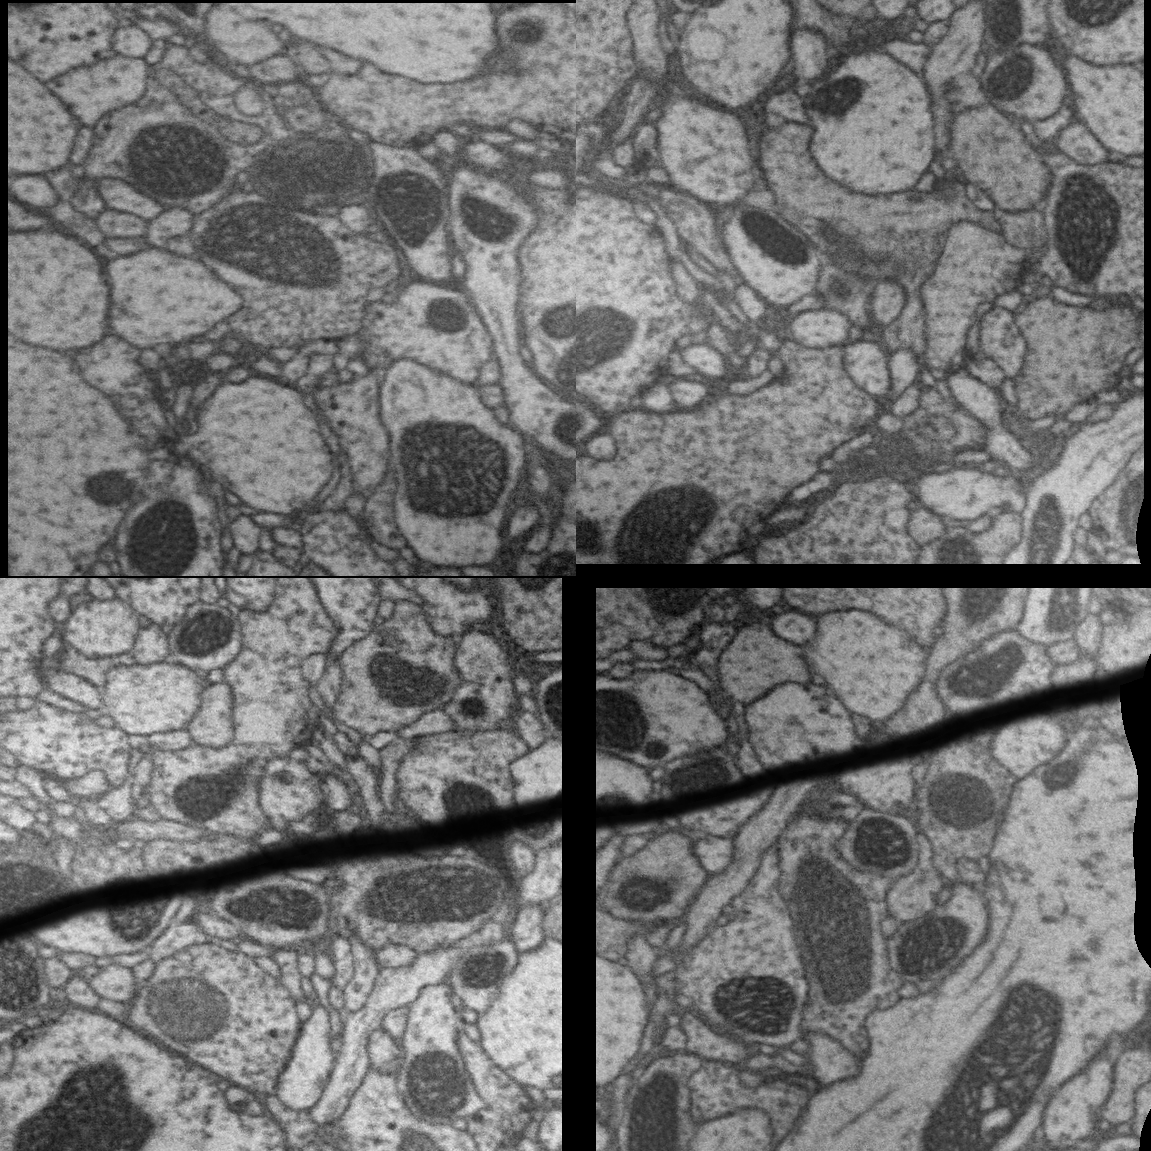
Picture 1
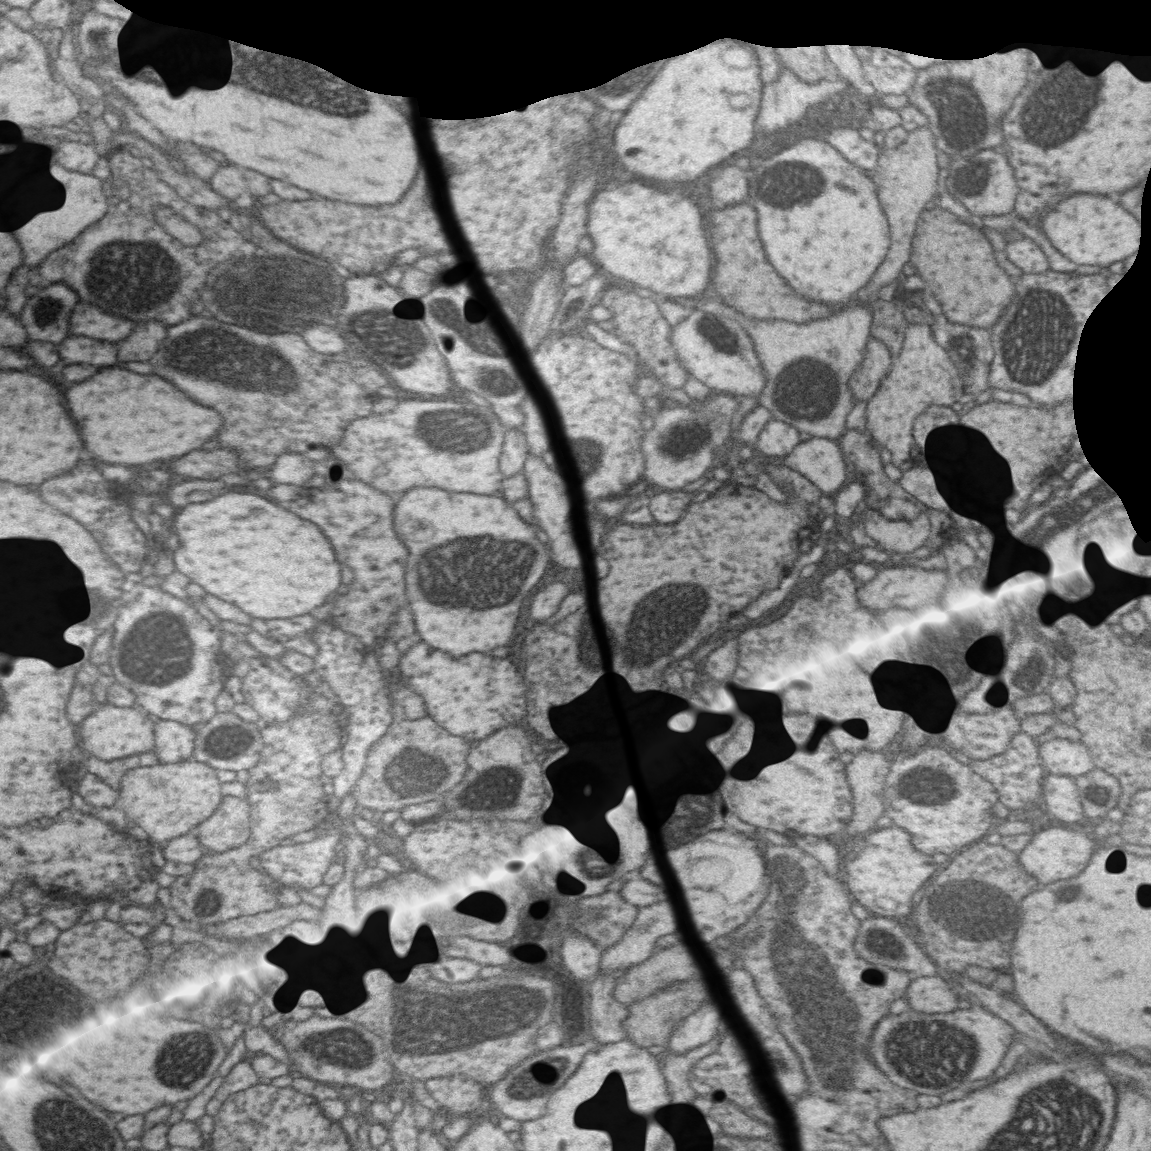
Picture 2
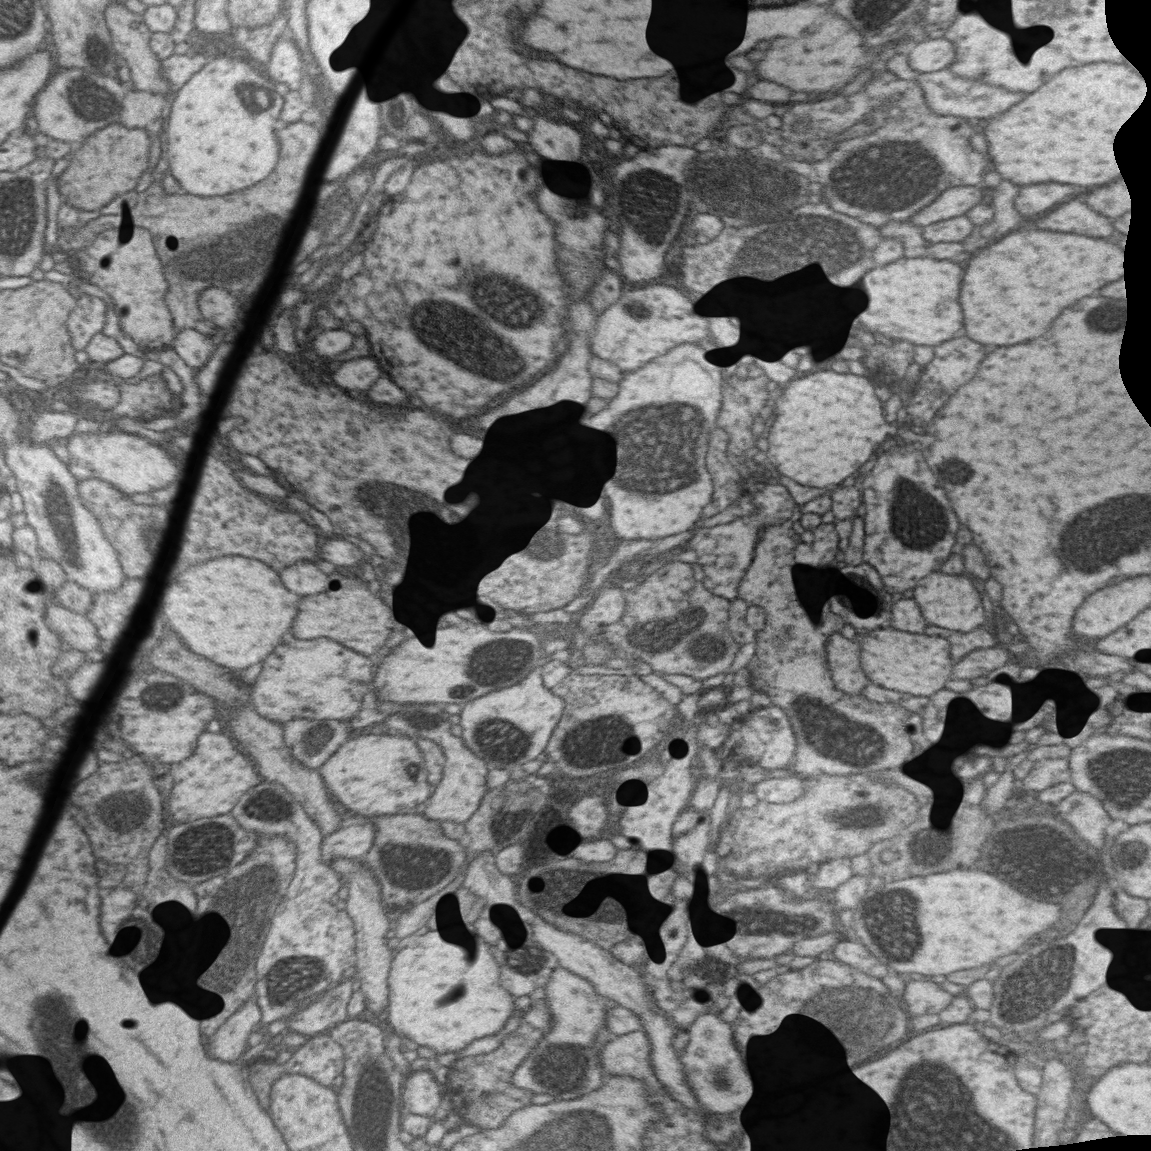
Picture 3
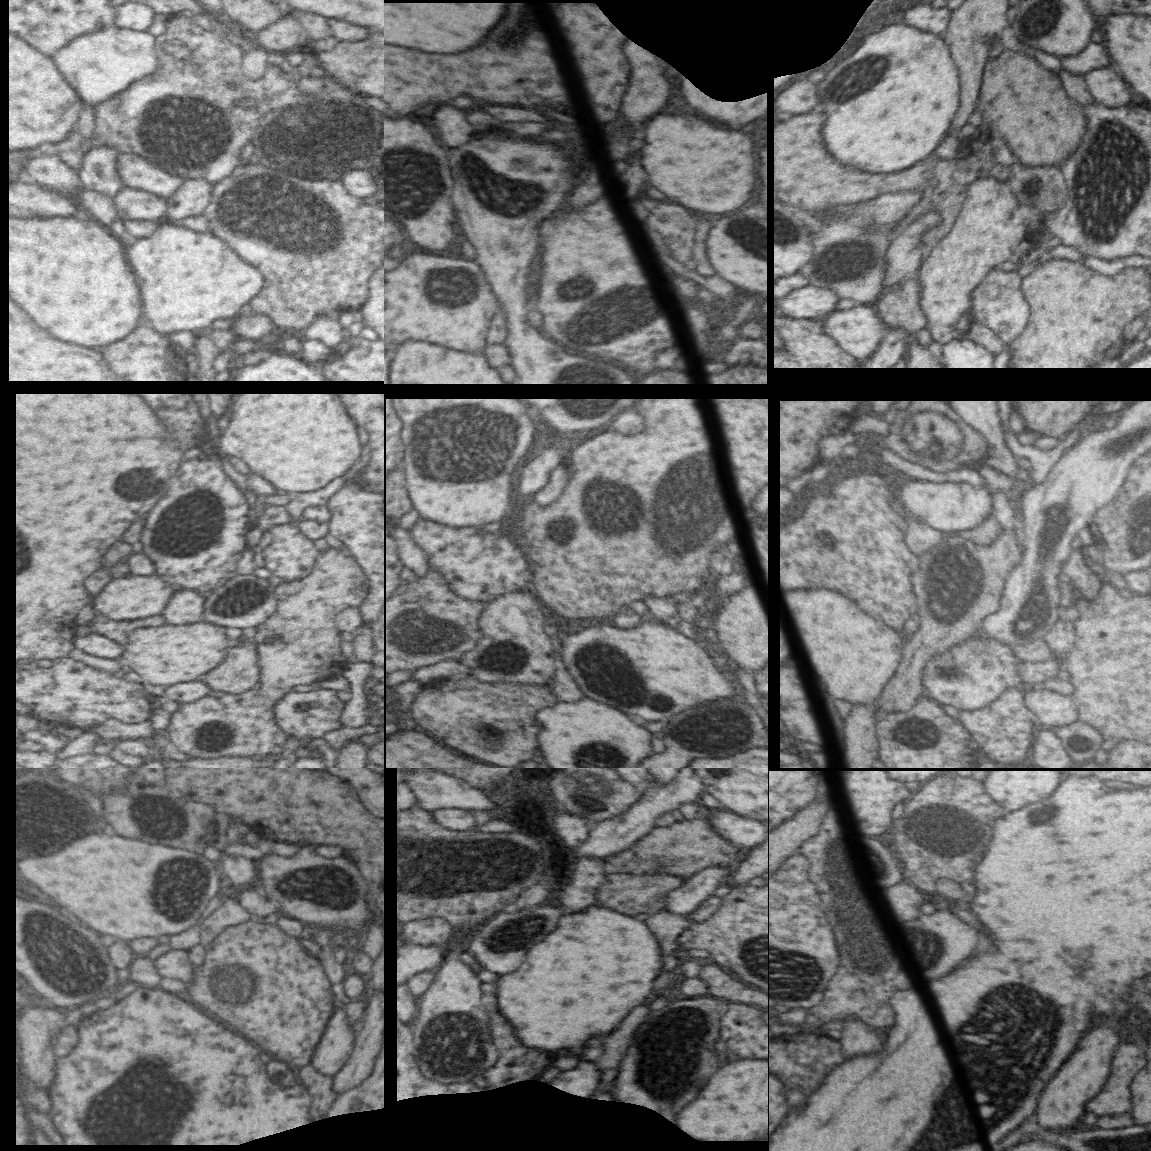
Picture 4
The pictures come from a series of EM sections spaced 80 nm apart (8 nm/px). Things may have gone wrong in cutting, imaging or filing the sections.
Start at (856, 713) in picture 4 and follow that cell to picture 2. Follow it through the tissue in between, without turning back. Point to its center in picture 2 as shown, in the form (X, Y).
(866, 773)

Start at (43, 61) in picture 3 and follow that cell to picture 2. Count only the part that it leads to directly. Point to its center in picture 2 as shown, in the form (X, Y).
(1091, 230)

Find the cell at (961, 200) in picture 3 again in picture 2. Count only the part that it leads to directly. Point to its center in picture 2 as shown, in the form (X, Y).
(86, 319)

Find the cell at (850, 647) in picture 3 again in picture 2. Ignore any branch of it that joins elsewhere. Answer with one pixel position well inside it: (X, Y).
(229, 827)

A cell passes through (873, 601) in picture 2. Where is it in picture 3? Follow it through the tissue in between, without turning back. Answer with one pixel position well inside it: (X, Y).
(129, 463)

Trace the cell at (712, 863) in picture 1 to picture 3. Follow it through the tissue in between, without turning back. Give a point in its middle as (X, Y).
(355, 842)

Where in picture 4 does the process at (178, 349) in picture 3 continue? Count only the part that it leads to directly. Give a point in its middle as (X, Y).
(894, 348)

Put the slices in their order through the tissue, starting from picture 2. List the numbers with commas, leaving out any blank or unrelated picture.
2, 4, 1, 3

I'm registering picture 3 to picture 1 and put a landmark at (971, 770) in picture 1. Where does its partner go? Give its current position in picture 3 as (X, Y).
(111, 783)

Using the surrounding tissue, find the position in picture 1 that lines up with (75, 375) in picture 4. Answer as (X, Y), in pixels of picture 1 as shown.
(46, 379)

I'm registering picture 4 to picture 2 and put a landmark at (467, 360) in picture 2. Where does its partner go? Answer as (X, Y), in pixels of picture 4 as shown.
(478, 216)

